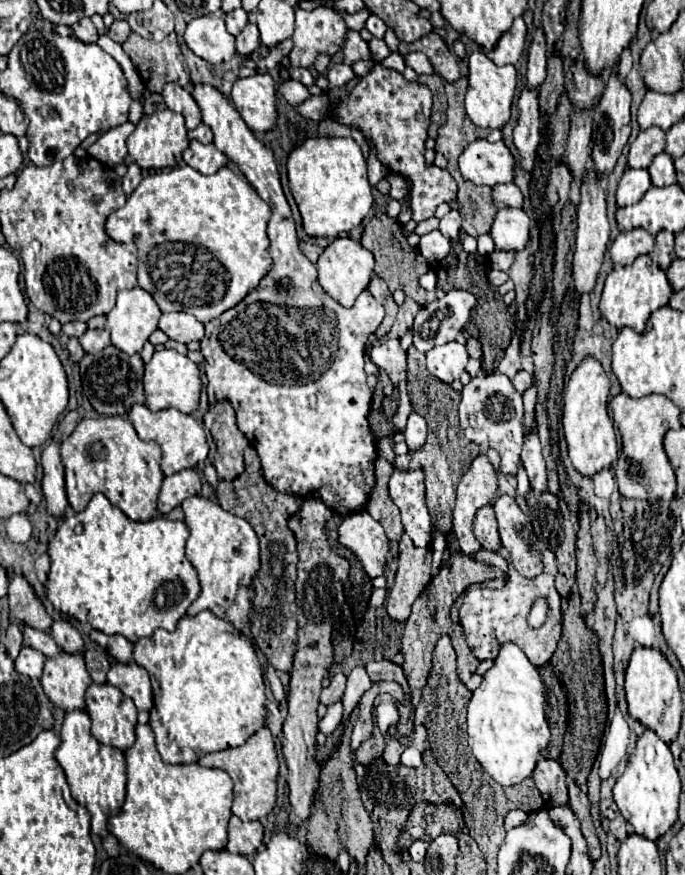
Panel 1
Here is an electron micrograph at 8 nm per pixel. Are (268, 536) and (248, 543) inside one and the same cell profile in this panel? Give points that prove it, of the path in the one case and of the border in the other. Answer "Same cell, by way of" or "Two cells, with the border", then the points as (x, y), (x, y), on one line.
Two cells, with the border (215, 500), (219, 502), (219, 505), (225, 511), (234, 513), (248, 521), (259, 538), (261, 566), (252, 582), (254, 589), (253, 598)

